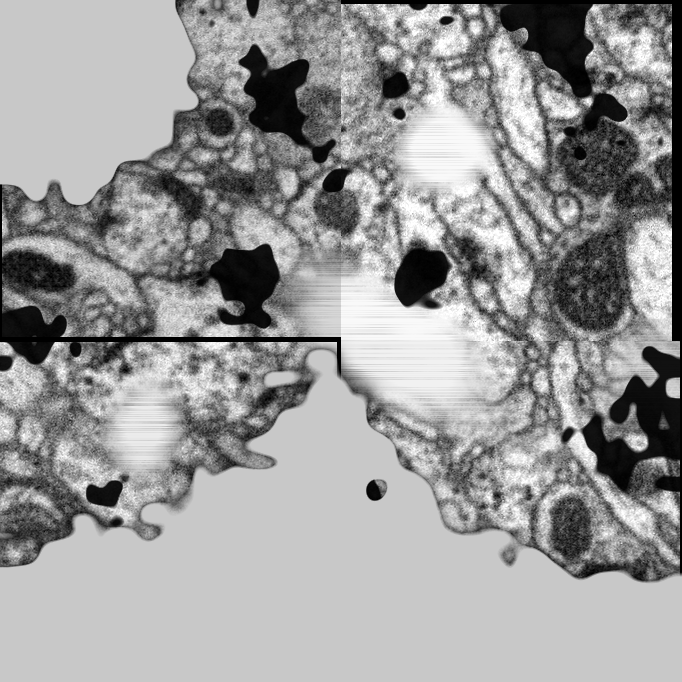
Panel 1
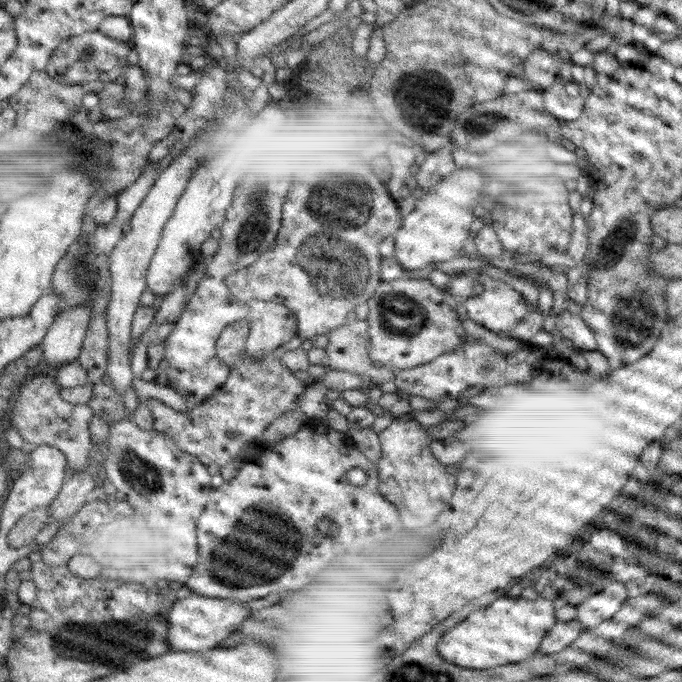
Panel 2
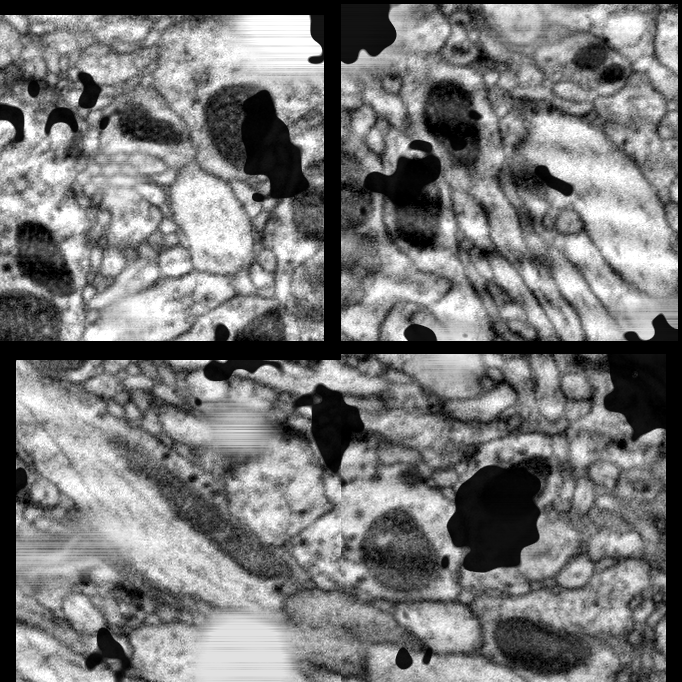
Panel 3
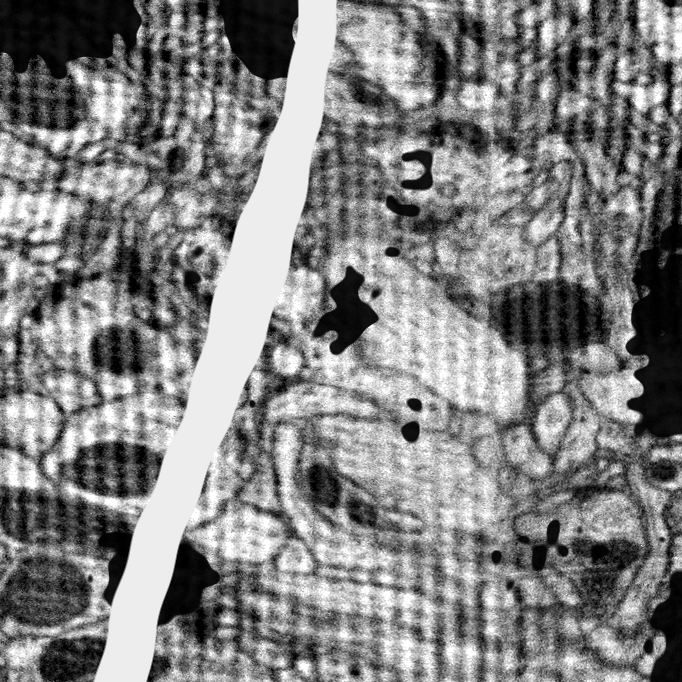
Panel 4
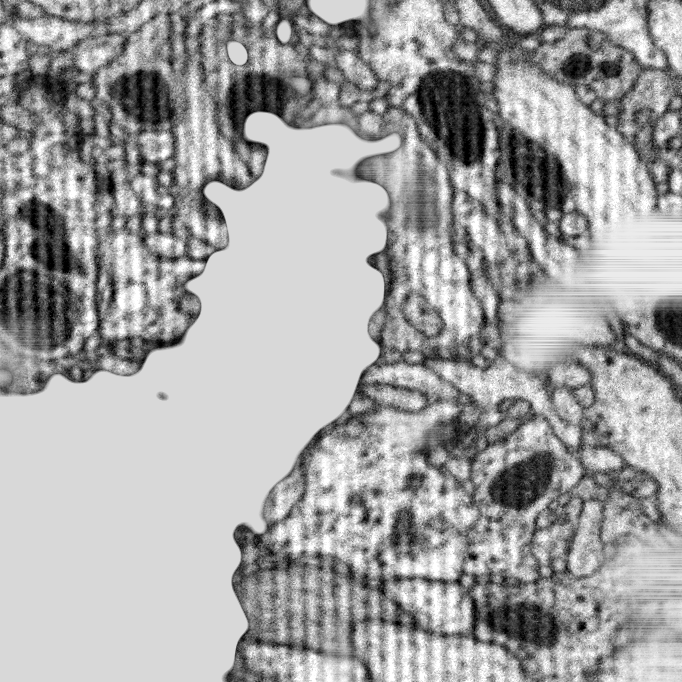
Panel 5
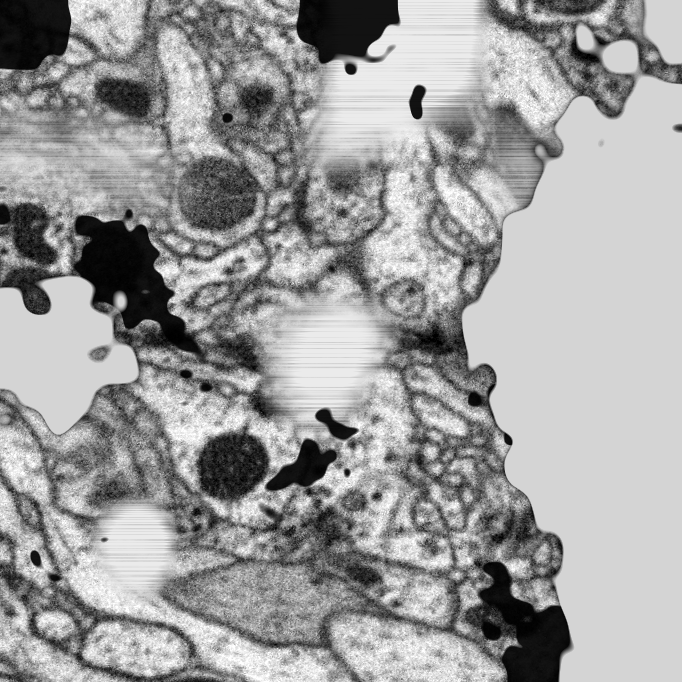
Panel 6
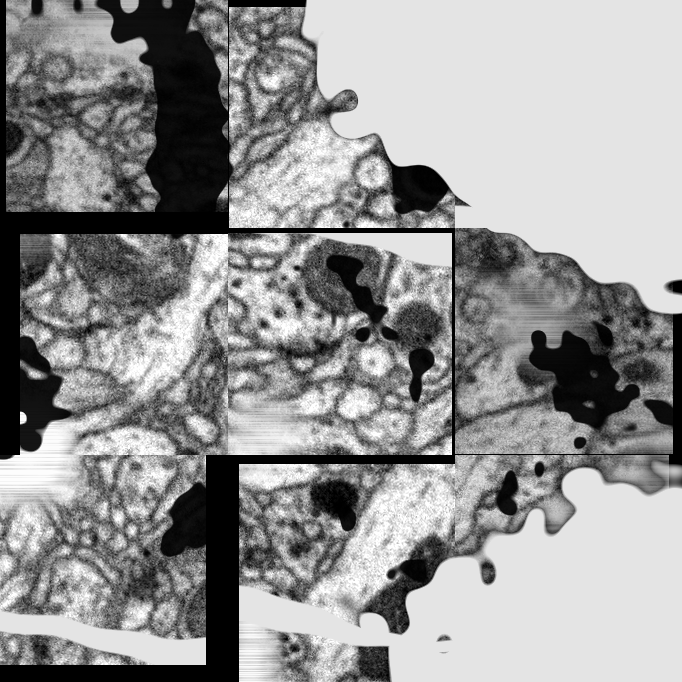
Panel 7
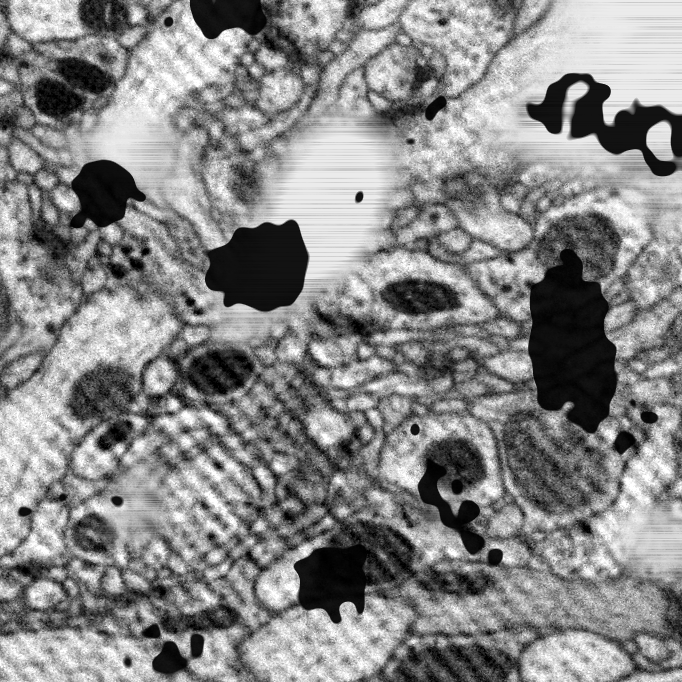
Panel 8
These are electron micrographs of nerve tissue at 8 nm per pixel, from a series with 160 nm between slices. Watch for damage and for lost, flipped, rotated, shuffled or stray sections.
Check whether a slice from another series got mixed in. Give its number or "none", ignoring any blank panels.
4

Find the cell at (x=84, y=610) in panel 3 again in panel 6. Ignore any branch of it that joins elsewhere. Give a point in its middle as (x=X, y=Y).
(x=0, y=505)

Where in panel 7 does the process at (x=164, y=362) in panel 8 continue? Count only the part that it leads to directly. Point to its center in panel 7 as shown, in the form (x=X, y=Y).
(x=373, y=173)

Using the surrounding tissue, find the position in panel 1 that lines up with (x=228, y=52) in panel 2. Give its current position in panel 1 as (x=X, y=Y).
(x=442, y=55)

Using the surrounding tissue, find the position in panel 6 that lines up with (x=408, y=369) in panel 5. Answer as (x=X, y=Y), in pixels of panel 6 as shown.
(x=408, y=369)

